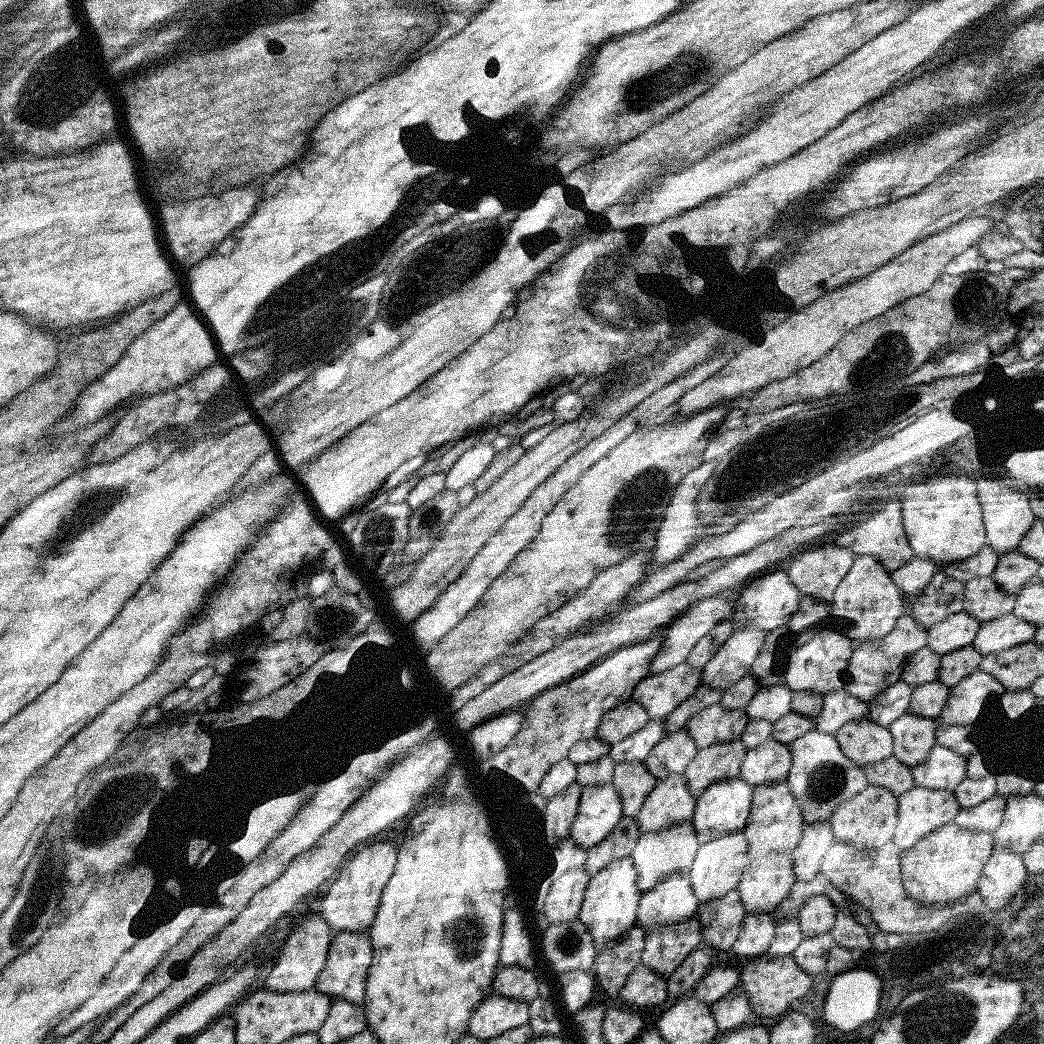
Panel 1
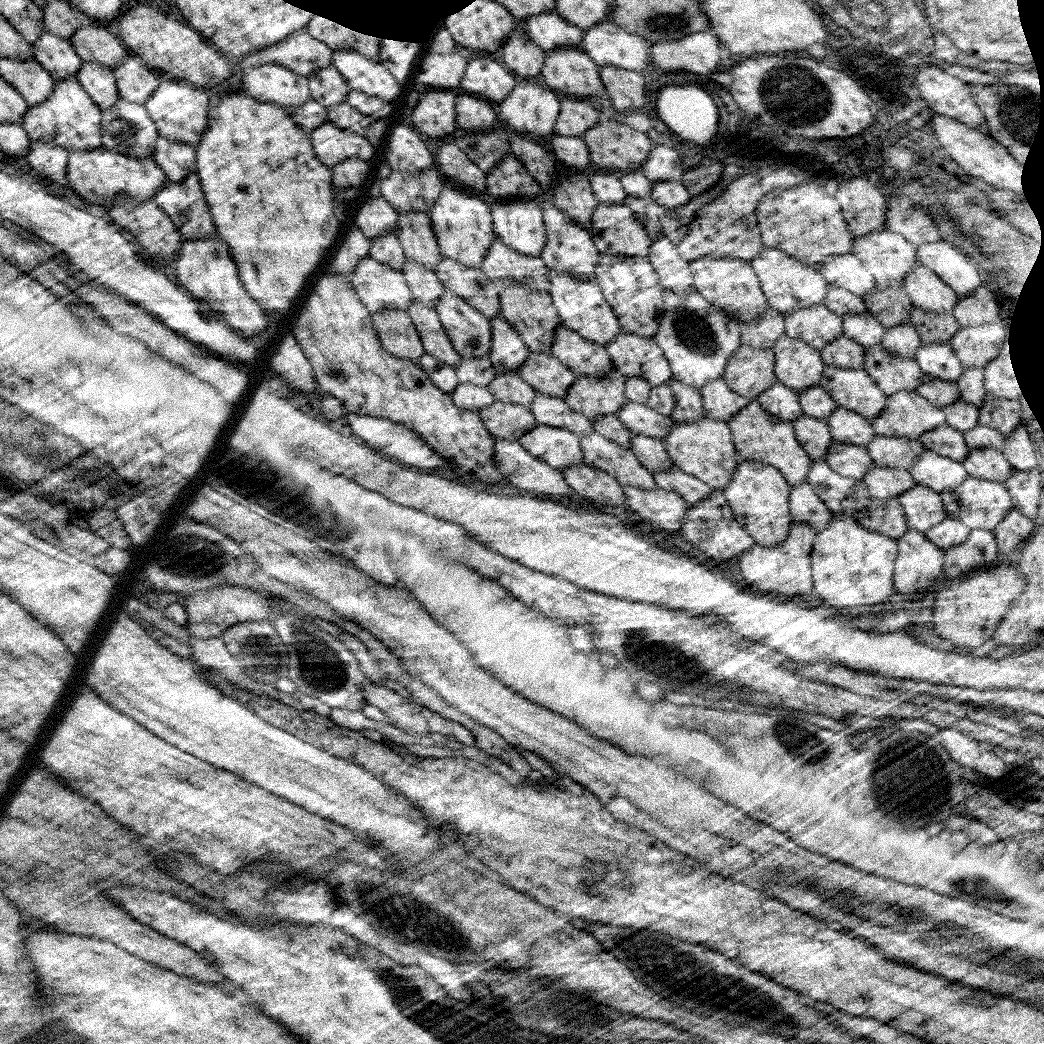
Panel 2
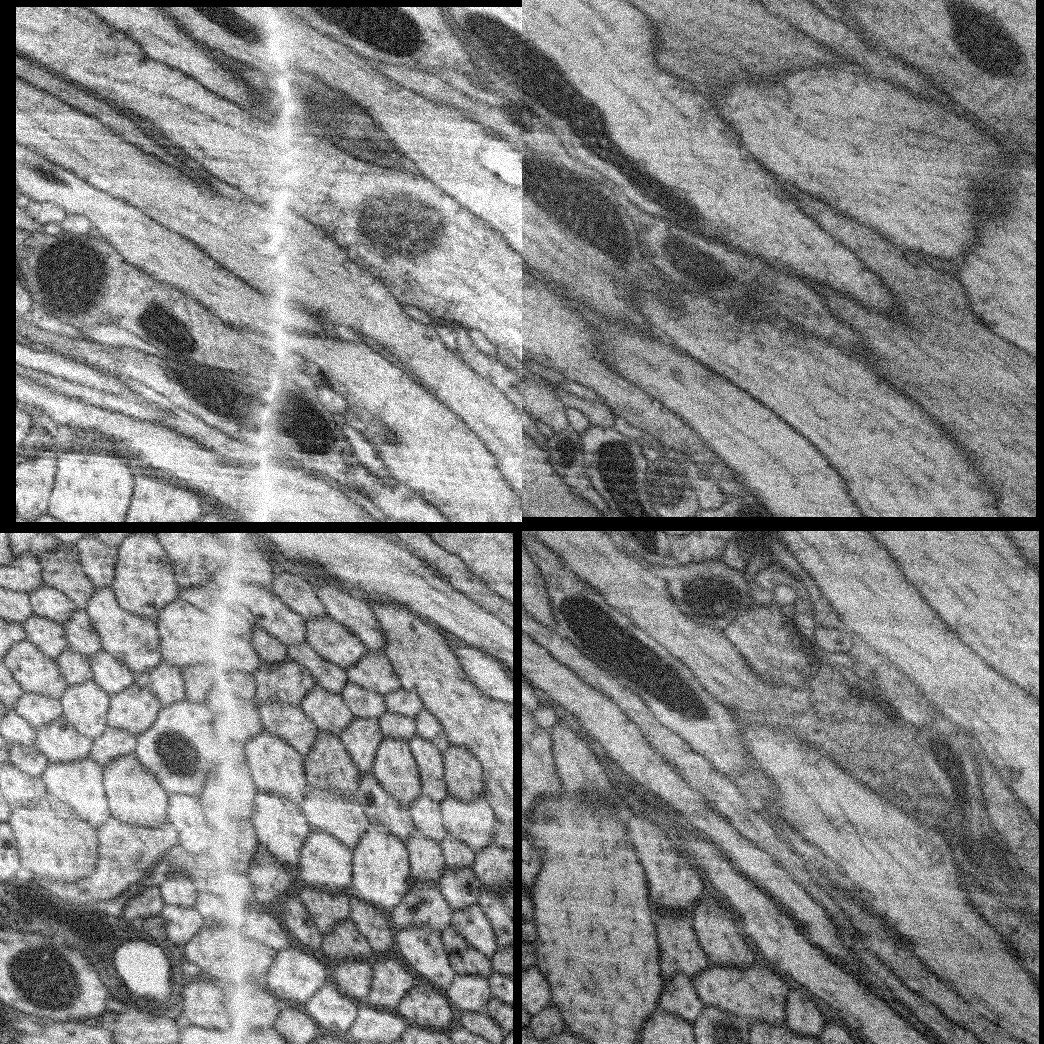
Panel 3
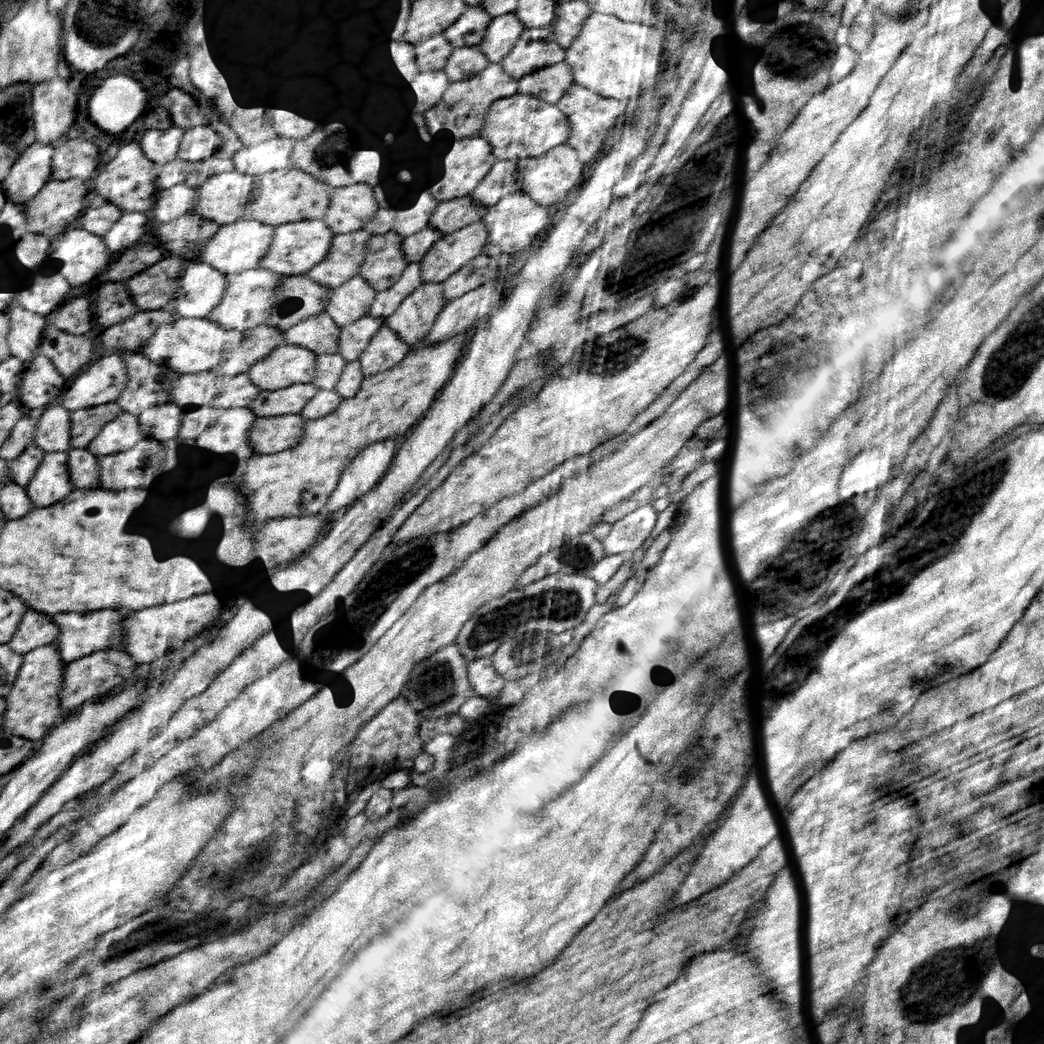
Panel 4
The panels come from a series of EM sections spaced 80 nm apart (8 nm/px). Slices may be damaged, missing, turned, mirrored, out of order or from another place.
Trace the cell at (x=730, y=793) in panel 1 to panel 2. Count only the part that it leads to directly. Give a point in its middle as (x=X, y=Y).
(x=579, y=305)

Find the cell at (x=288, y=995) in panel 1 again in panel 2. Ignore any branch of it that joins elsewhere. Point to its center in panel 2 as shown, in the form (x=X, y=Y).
(x=98, y=176)

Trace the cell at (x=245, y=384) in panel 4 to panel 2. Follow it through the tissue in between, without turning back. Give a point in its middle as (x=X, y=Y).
(x=426, y=286)

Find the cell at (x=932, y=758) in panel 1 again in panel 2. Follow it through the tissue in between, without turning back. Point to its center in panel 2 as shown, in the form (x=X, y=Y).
(x=817, y=325)

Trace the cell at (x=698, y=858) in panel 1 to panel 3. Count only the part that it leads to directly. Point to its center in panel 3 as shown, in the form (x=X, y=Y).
(x=282, y=825)

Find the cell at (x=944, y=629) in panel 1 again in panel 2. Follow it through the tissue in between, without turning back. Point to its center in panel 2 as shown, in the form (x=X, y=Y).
(x=852, y=461)

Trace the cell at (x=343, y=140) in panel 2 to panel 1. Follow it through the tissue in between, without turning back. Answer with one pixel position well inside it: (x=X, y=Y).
(x=497, y=1014)

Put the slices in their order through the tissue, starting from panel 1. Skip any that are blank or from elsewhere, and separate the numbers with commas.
1, 4, 3, 2

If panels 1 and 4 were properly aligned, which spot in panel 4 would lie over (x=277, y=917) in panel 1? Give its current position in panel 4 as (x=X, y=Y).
(x=142, y=703)

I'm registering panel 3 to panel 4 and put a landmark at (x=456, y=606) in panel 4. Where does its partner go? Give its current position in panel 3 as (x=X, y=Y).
(x=627, y=575)

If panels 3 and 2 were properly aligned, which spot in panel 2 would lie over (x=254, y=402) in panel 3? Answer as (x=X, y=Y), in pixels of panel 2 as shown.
(x=712, y=690)

